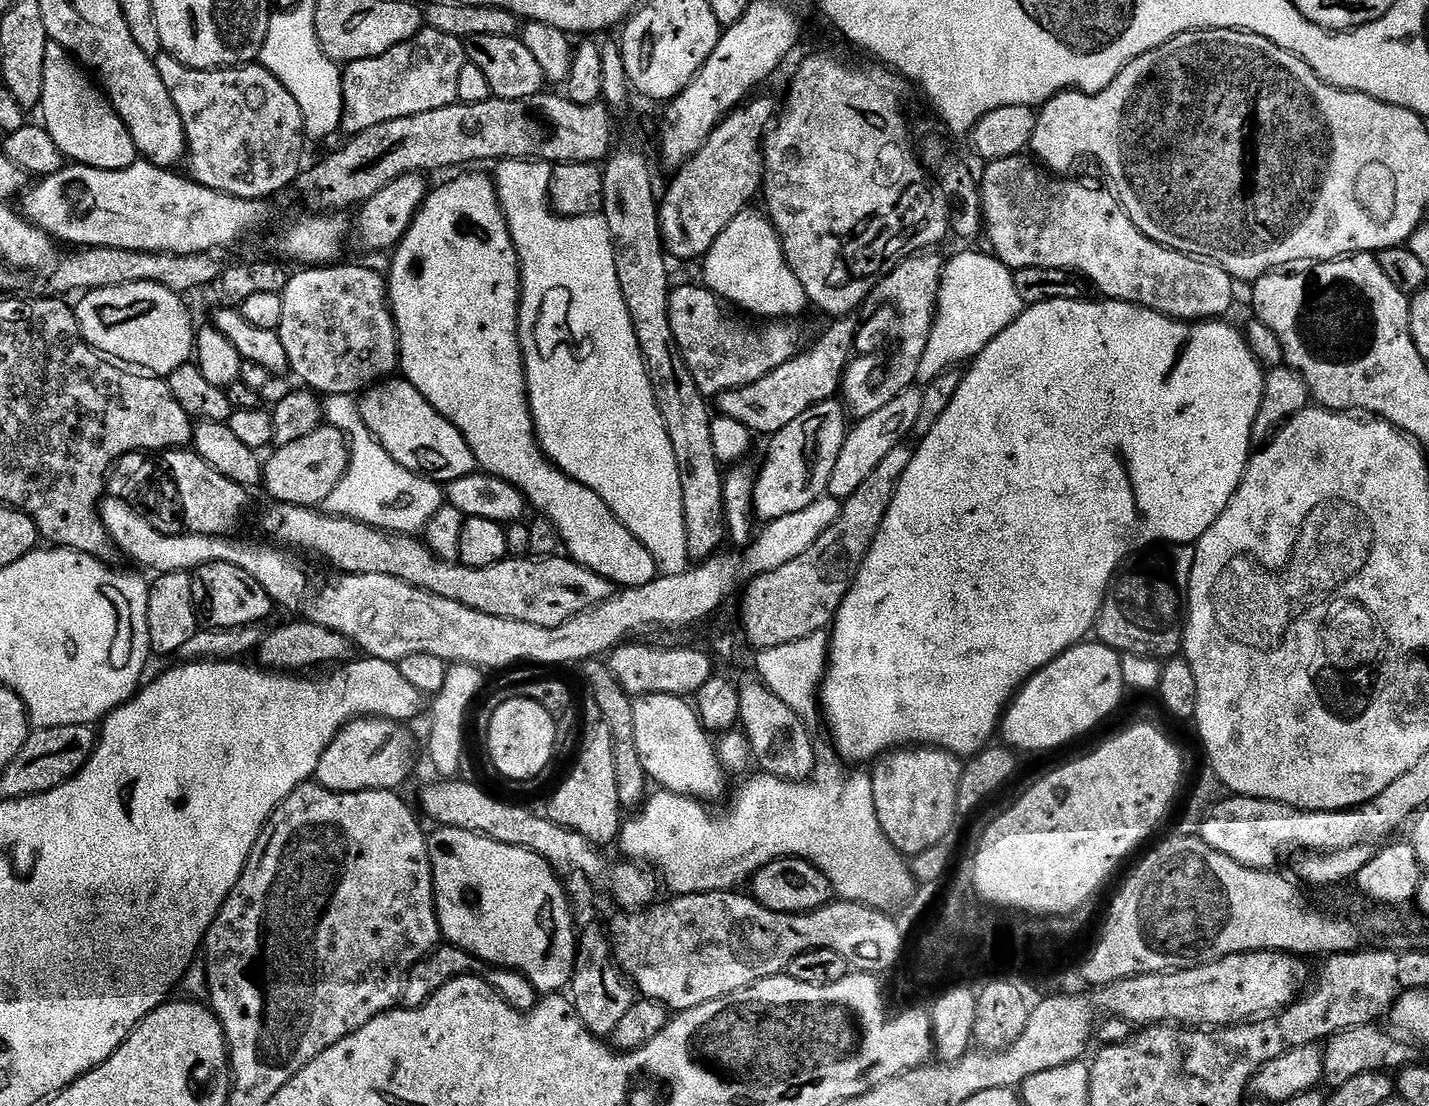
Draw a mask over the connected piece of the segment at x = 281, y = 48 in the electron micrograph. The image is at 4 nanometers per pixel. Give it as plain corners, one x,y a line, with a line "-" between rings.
301,3
295,10
276,10
266,30
266,42
260,51
259,63
286,90
290,90
298,110
302,110
304,135
309,141
324,140
342,128
344,99
342,98
341,65
330,59
322,50
316,33
316,5

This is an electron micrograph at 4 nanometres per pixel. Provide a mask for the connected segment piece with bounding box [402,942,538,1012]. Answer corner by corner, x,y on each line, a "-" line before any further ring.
444,942
437,946
425,960
419,960
418,963
408,971
408,977
404,979
403,1007
422,1007
434,993
442,990
442,986
446,986
446,982
450,982
459,976
476,976
482,982
489,984
493,992
495,992
500,999
506,1001
511,1008
519,1012
530,1011
538,1002
536,987
521,975
520,972
511,968
495,967
484,960
478,959
476,956
472,956
466,950
457,948
455,944

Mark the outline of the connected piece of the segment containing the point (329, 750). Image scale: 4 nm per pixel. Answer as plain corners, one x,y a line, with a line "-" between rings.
361,718
352,720
336,735
334,742
326,746
322,762
318,762
315,783
321,784
331,792
375,792
377,790
396,790
399,784
408,780
412,772
412,736
403,723
387,718

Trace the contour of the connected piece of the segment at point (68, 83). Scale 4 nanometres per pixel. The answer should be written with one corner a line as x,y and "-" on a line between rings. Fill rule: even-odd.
51,42
46,46
39,111
44,112
42,126
50,138
54,138
54,146
58,146
58,150
71,163
85,164
98,170
122,170
136,163
138,153
134,138
130,138
130,130
112,109
108,97
93,83
76,57
71,56
62,46

